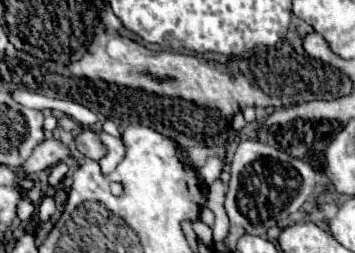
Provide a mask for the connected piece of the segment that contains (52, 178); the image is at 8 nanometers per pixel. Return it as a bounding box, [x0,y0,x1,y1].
[47,162,69,186]

